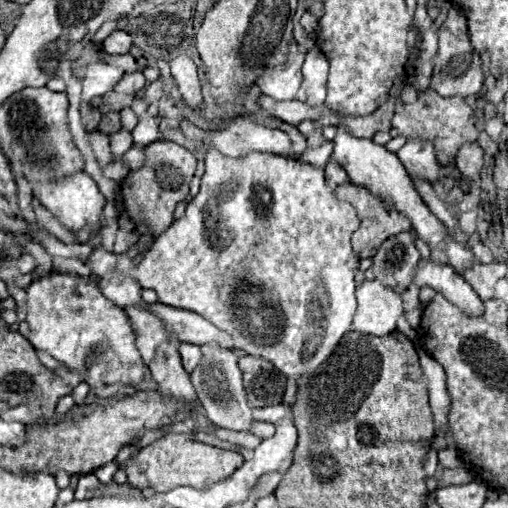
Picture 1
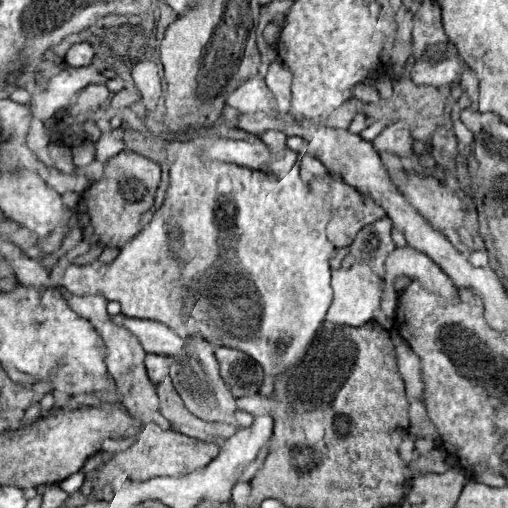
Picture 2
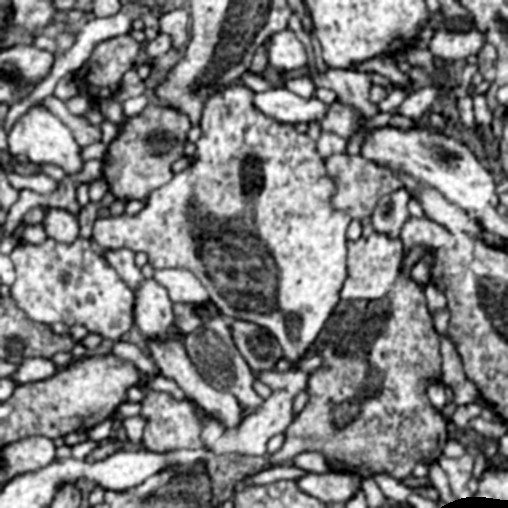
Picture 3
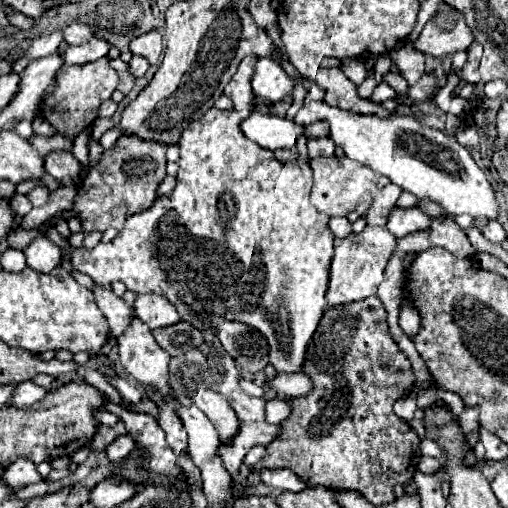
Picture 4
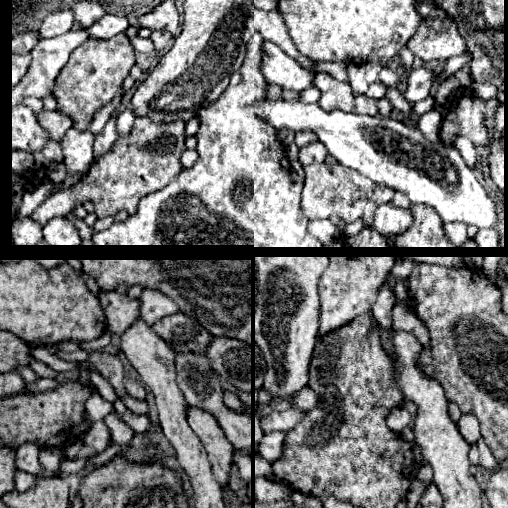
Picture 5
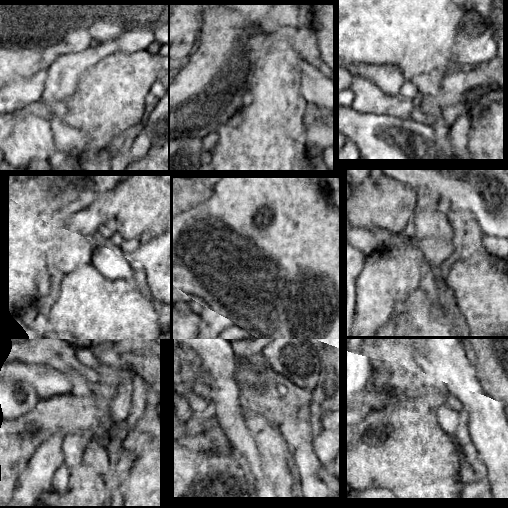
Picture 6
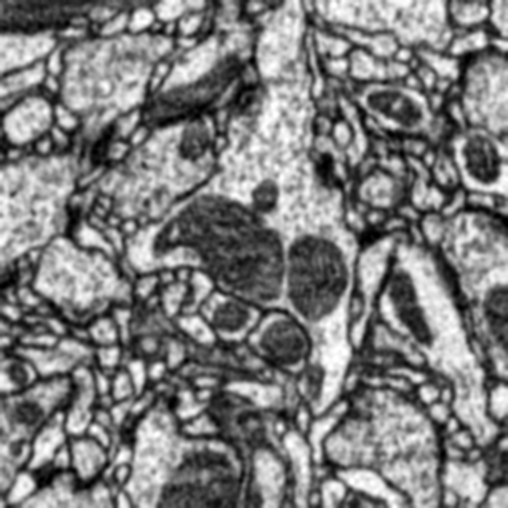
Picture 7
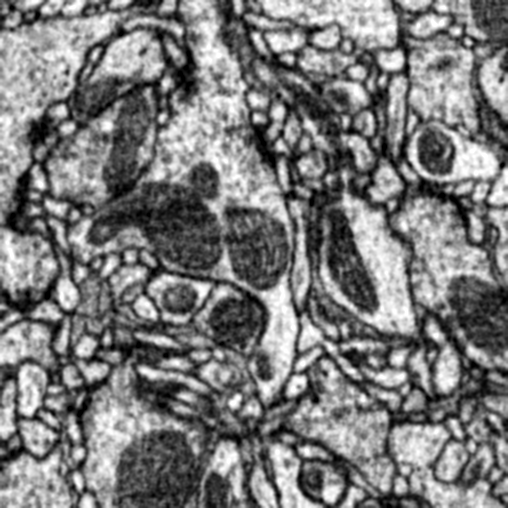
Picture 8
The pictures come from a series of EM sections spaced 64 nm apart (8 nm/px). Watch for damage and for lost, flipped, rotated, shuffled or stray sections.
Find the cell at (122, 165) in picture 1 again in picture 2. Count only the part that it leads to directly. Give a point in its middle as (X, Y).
(62, 182)

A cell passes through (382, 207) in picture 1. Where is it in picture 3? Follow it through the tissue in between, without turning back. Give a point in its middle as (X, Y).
(360, 184)

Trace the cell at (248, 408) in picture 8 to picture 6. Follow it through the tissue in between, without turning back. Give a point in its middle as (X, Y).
(315, 422)

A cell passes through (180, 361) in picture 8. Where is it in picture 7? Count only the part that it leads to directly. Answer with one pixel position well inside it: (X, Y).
(198, 381)

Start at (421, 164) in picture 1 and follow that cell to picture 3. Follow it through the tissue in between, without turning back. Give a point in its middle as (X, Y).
(417, 104)

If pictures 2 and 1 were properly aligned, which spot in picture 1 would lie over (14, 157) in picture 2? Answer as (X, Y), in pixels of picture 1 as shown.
(50, 145)

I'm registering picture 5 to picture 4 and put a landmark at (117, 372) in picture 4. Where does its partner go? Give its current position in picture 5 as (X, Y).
(118, 366)

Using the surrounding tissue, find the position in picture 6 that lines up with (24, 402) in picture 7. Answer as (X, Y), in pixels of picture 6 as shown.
(24, 419)

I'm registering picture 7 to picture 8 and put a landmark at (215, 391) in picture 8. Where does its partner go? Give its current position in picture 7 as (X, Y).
(263, 412)

